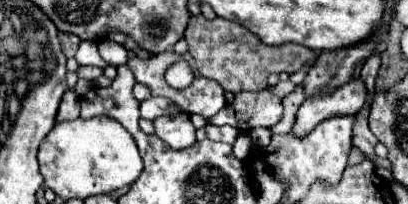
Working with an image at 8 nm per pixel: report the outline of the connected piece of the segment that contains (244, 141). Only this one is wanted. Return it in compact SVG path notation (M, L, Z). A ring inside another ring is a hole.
M239 132L237 136L237 142L233 144L233 154L235 158L239 160L245 160L249 156L249 150L251 150L251 138L247 132Z

